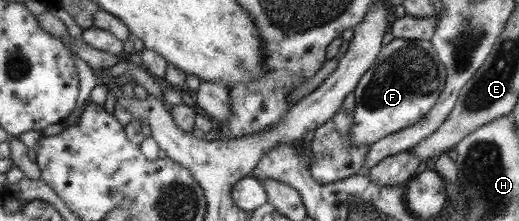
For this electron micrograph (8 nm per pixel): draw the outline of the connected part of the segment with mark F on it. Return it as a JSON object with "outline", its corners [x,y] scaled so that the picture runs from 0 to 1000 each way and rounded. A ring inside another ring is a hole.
{"outline":[[[759,172],[732,217],[717,299],[682,398],[674,656],[719,652],[736,615],[807,557],[848,443],[859,335],[830,186]]]}

